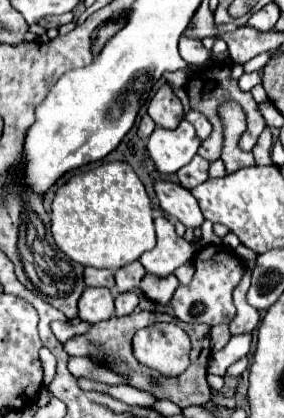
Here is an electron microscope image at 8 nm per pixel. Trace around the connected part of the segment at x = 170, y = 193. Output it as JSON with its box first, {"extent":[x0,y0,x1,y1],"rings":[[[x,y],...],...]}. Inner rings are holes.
{"extent":[155,180,205,230],"rings":[[[159,180],[159,182],[155,182],[155,192],[157,192],[161,208],[167,214],[175,216],[187,228],[195,230],[205,222],[205,218],[203,218],[203,214],[199,210],[199,204],[197,204],[195,196],[189,190],[181,188],[175,182]]]}

